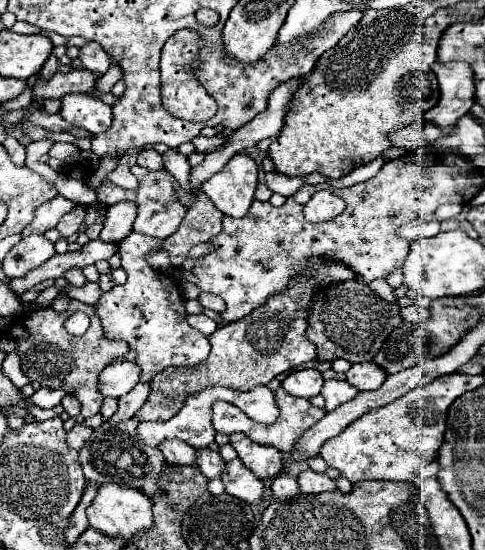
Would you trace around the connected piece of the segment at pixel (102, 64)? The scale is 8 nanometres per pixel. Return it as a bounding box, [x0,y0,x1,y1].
[79,41,111,75]

